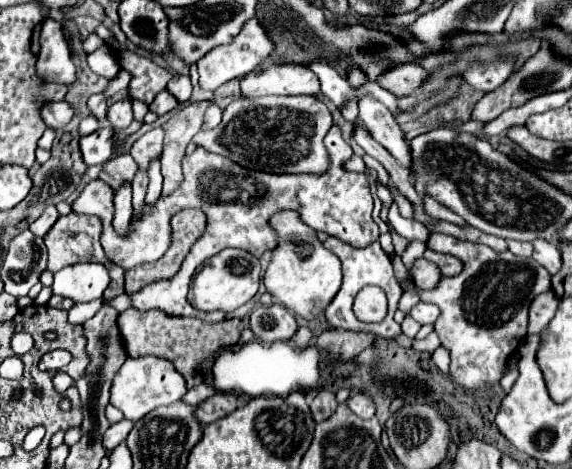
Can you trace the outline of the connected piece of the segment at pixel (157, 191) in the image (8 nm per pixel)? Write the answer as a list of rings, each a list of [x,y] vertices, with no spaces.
[[[159,157],[151,161],[147,173],[149,173],[149,187],[147,187],[147,197],[145,197],[145,201],[151,203],[155,197],[161,195],[161,189],[163,189],[163,177],[161,177],[161,163],[159,163]]]

